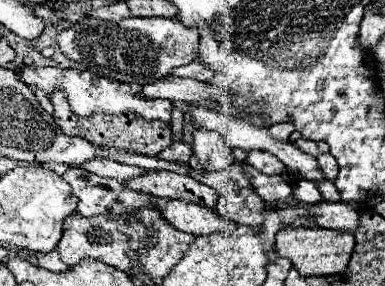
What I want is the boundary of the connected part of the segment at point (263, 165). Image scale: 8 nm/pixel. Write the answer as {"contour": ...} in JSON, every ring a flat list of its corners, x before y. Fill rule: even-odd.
{"contour":[[250,150,246,162,256,170,260,170,262,174,282,174,286,170,286,166,282,166,282,162,274,158,274,154,266,154,262,150,254,150,254,152]]}

